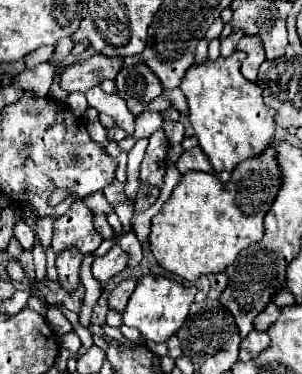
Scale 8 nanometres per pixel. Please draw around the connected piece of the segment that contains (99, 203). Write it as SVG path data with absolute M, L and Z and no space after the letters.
M101 191L85 197L83 202L93 214L107 214L113 212L113 205L106 201L106 198Z

